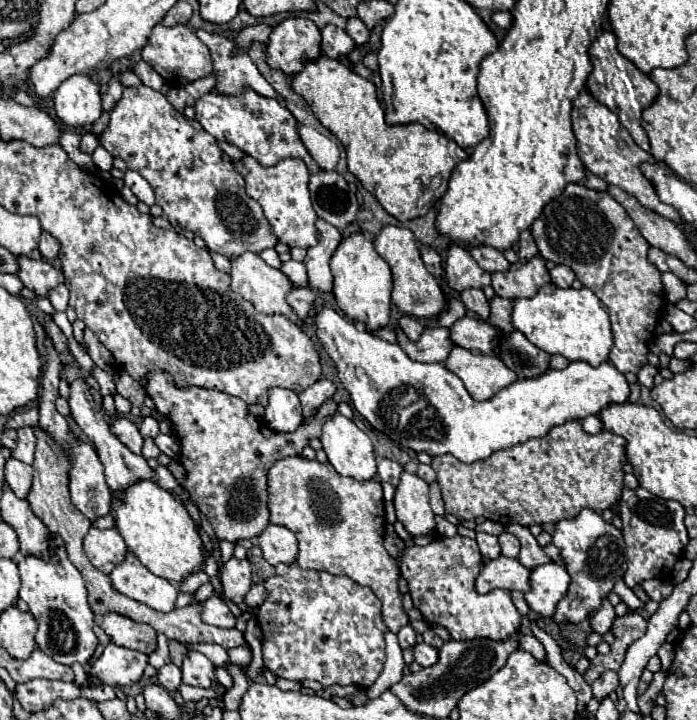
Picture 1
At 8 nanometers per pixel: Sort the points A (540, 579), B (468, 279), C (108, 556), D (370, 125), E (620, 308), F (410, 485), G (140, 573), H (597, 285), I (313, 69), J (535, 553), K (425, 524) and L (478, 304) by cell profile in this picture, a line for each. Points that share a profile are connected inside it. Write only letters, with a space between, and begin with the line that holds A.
A
B
C
D I
E H
F K
G
J
L

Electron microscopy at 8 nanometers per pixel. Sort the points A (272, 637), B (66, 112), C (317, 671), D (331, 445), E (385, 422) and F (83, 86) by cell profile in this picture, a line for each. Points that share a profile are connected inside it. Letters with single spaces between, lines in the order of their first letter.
A C
B F
D
E

